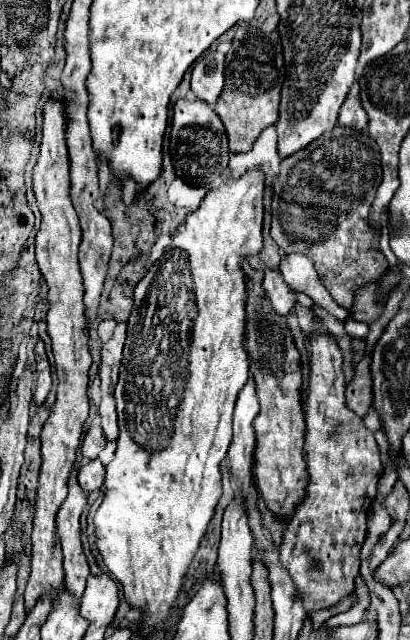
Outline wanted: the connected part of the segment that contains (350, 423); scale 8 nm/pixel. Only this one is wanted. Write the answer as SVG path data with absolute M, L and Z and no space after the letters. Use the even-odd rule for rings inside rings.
M319 316L313 318L315 330L309 334L309 386L305 398L305 448L303 456L309 472L307 494L301 504L297 504L295 514L291 514L285 522L283 540L279 550L279 560L289 572L291 580L297 586L297 600L303 604L307 612L329 608L337 604L345 594L353 592L353 578L359 574L359 550L363 546L367 534L367 514L377 494L377 482L383 474L381 452L375 442L373 432L365 428L361 418L345 406L345 376L341 370L341 350L335 338L323 328L323 320ZM319 558L321 570L311 570L309 560Z

